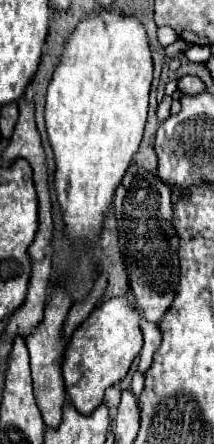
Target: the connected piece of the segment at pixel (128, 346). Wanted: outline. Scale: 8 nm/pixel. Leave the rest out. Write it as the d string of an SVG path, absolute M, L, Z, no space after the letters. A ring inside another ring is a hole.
M116 297L100 303L90 313L90 317L74 331L64 353L62 377L66 383L66 397L70 399L70 405L74 405L78 413L90 415L96 407L102 405L104 391L126 377L140 349L140 315L130 307L128 299Z

